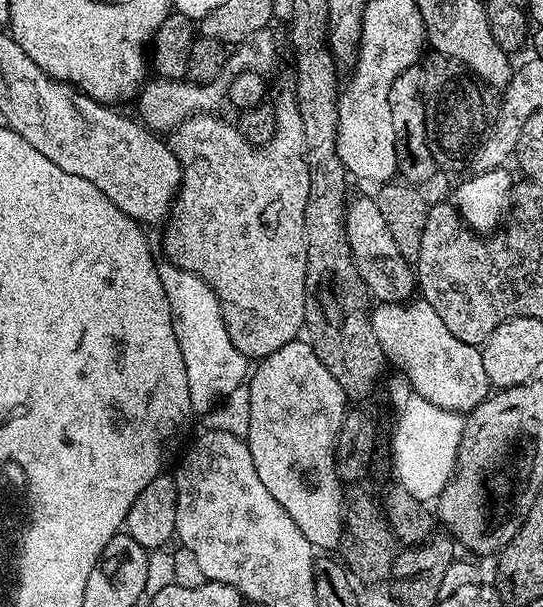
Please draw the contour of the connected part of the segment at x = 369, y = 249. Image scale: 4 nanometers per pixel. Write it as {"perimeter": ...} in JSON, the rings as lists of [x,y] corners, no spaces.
{"perimeter":[[[375,197],[356,198],[347,203],[344,211],[344,231],[350,244],[350,252],[354,264],[358,268],[358,276],[366,284],[369,295],[377,303],[406,302],[417,293],[416,271],[413,263],[398,252],[398,244],[394,244],[394,236],[390,236],[390,228],[378,212]]]}

